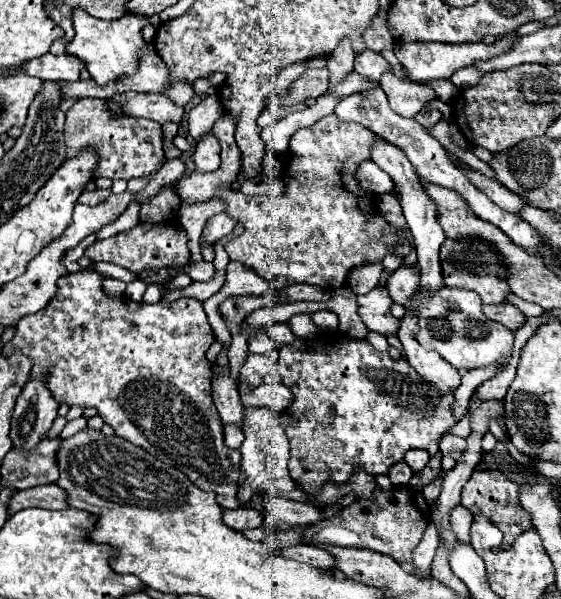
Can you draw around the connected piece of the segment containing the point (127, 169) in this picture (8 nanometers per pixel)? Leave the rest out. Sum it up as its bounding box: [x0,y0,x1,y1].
[65,98,163,182]

